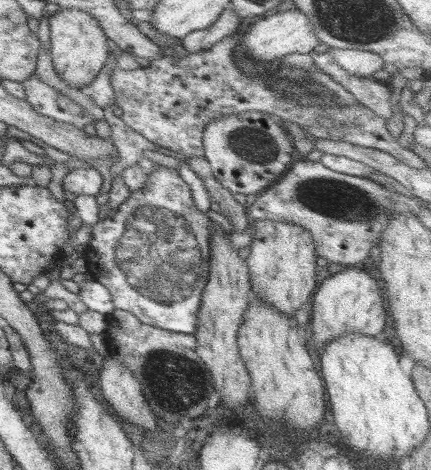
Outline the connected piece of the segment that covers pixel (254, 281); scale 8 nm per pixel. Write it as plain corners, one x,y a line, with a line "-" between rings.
256,221
251,226
253,236
250,255
244,260
251,290
254,296
269,304
269,308
284,316
294,317
302,306
311,303
312,294
317,288
314,241
308,232
294,224

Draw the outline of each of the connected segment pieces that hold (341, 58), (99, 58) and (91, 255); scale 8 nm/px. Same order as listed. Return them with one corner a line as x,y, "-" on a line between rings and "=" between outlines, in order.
330,47
327,53
347,74
360,78
374,78
374,74
382,69
385,63
380,55
365,50
=
60,9
50,15
50,56
58,76
68,83
70,88
83,90
105,67
109,55
108,37
94,17
80,10
=
156,166
142,189
131,193
116,211
92,227
90,242
84,250
87,268
94,280
103,285
114,302
114,308
137,316
144,324
178,334
194,334
198,326
197,312
204,286
209,277
211,232
221,230
194,205
190,186
174,169

